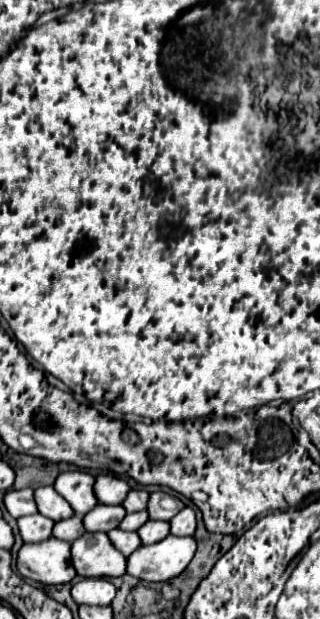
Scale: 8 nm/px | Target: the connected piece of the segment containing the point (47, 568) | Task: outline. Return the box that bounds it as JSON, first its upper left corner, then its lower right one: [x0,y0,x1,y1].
[16,536,76,584]

